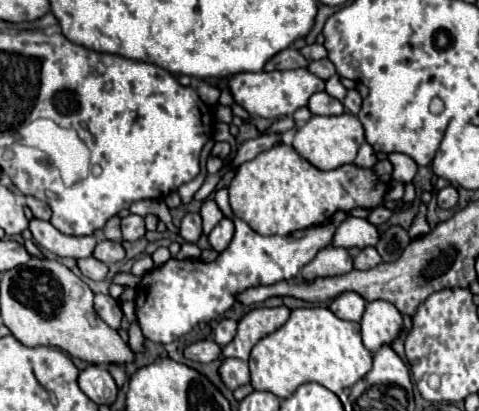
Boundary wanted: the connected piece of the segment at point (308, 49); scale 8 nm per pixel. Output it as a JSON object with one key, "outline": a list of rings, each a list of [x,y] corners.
{"outline":[[[310,44],[310,46],[304,46],[300,48],[300,54],[306,58],[306,60],[320,60],[326,56],[326,48],[322,44]]]}

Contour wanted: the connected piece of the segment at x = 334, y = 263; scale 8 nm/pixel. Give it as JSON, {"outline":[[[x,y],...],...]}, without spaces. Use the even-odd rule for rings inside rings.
{"outline":[[[328,246],[326,250],[320,250],[318,256],[302,268],[302,276],[306,280],[312,280],[312,278],[320,278],[320,276],[346,274],[350,270],[352,270],[352,258],[350,258],[348,250],[338,248],[338,246]]]}

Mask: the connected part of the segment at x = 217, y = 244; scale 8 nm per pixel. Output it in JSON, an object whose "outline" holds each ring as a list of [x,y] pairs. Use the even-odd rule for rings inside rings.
{"outline":[[[228,218],[220,220],[218,226],[208,235],[211,248],[216,250],[216,252],[222,252],[222,250],[230,244],[232,234],[234,234],[234,224],[232,224],[232,220],[228,220]]]}

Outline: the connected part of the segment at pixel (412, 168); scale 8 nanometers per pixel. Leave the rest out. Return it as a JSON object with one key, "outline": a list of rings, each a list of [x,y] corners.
{"outline":[[[392,152],[388,154],[390,164],[394,166],[394,178],[400,182],[412,182],[412,178],[418,172],[418,166],[414,164],[414,160],[410,160],[410,156],[400,154],[400,152]]]}

